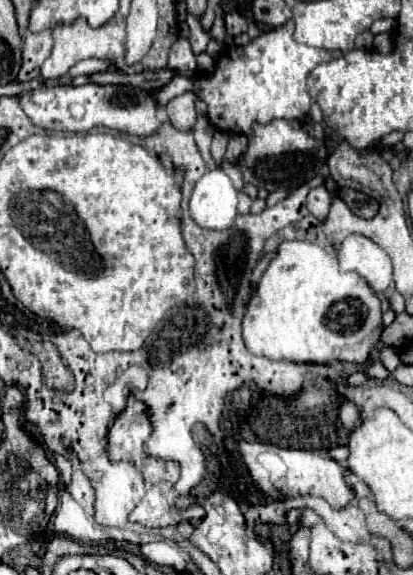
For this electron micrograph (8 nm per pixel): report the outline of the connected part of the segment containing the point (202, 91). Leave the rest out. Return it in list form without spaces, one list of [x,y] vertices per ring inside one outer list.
[[[286,21],[280,29],[272,29],[268,33],[258,35],[254,41],[250,41],[246,47],[236,51],[236,55],[224,55],[218,59],[216,69],[210,75],[202,75],[194,79],[194,95],[208,105],[210,123],[226,133],[238,133],[238,135],[250,135],[250,125],[254,121],[258,123],[270,123],[274,119],[286,119],[290,123],[300,123],[305,119],[310,109],[310,93],[306,87],[308,73],[322,61],[320,51],[312,49],[308,45],[300,45],[294,41],[294,21]]]

